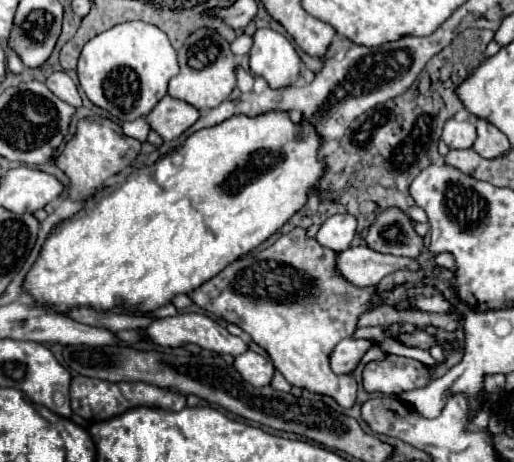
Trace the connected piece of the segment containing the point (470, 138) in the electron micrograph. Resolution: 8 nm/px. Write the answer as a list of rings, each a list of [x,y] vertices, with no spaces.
[[[448,119],[444,123],[444,131],[442,131],[442,141],[450,147],[450,149],[468,149],[472,147],[476,139],[476,127],[468,121],[456,121],[456,119]]]

